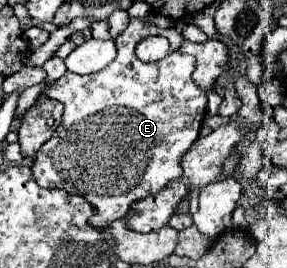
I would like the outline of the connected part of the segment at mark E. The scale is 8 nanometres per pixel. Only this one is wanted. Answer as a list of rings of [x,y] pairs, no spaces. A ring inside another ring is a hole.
[[[129,18],[129,26],[115,38],[117,56],[109,66],[87,76],[67,72],[47,90],[47,96],[59,100],[65,106],[65,112],[59,128],[37,152],[37,158],[33,160],[33,176],[39,186],[55,186],[69,194],[81,192],[89,196],[91,200],[87,202],[95,208],[93,226],[109,226],[113,220],[125,216],[133,202],[181,176],[181,156],[197,140],[203,118],[207,116],[207,96],[191,78],[195,58],[179,52],[181,42],[183,36],[175,32],[175,28],[159,28],[143,18]],[[147,36],[165,36],[171,54],[157,62],[141,62],[135,54],[135,46]]]

